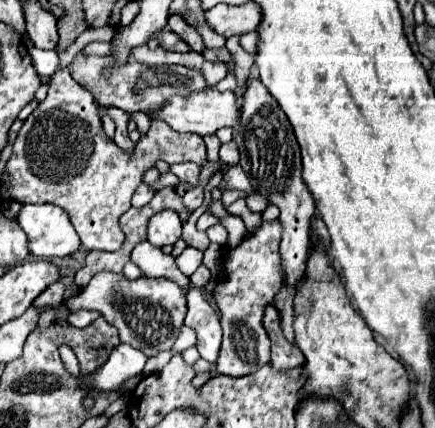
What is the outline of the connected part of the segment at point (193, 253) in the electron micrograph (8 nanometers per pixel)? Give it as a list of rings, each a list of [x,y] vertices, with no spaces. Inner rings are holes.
[[[185,248],[183,254],[177,258],[177,266],[187,278],[197,270],[197,266],[201,266],[201,262],[203,262],[203,252],[197,248]]]

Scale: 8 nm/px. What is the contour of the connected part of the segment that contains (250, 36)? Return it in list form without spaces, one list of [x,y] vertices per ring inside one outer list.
[[[247,32],[239,38],[239,44],[243,46],[245,52],[249,54],[255,54],[255,46],[257,46],[257,32]]]

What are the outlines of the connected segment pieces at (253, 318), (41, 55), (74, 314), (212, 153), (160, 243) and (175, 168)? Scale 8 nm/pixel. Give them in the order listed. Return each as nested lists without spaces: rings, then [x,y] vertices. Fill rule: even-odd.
[[[279,220],[263,222],[263,226],[253,232],[249,238],[241,242],[239,248],[223,252],[223,270],[225,280],[217,284],[215,302],[221,310],[221,328],[223,328],[223,344],[217,360],[217,374],[241,378],[247,374],[255,374],[261,366],[269,364],[269,338],[263,332],[263,310],[273,296],[283,286],[283,272],[279,262],[279,238],[281,226]]]
[[[28,49],[32,62],[40,76],[51,76],[59,69],[59,57],[55,49]]]
[[[69,310],[67,324],[75,326],[75,328],[87,328],[97,318],[99,318],[99,312],[91,312],[91,310]]]
[[[213,134],[213,136],[203,136],[203,140],[205,140],[205,146],[207,146],[207,160],[217,162],[219,160],[219,146],[221,146],[219,138]]]
[[[163,210],[151,218],[149,242],[157,248],[175,244],[181,238],[181,230],[183,230],[183,224],[179,222],[179,216],[173,210]]]
[[[193,162],[170,165],[170,171],[175,174],[180,181],[196,187],[199,183],[200,168]]]

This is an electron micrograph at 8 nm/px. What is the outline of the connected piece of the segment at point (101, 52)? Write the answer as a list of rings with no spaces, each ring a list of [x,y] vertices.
[[[95,40],[95,42],[89,42],[83,52],[91,54],[91,56],[107,56],[107,54],[111,54],[111,50],[113,50],[111,42],[99,42],[99,40]]]

